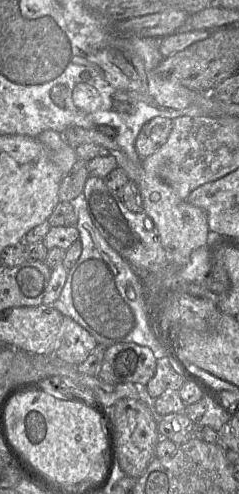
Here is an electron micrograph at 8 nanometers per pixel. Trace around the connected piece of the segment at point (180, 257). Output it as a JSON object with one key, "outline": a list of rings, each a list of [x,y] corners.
{"outline":[[[142,160],[138,166],[137,186],[142,196],[144,212],[154,222],[161,245],[168,256],[168,262],[174,266],[184,266],[192,252],[204,246],[208,254],[212,253],[212,237],[216,233],[210,232],[204,210],[179,198],[169,185],[158,177],[149,175],[142,167]]]}

